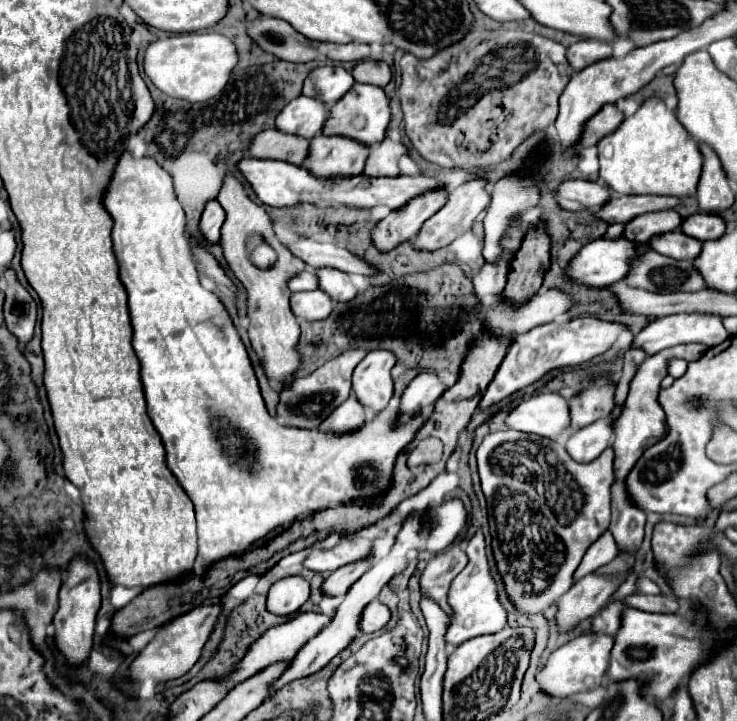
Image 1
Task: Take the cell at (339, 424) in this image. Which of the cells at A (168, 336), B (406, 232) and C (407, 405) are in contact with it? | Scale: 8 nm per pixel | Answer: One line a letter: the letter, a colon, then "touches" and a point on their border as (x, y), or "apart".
A: touches (341, 432)
B: apart
C: apart

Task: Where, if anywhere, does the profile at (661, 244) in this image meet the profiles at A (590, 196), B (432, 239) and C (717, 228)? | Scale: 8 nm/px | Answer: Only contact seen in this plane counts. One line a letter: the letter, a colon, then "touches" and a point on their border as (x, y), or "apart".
A: apart
B: apart
C: touches (689, 235)

